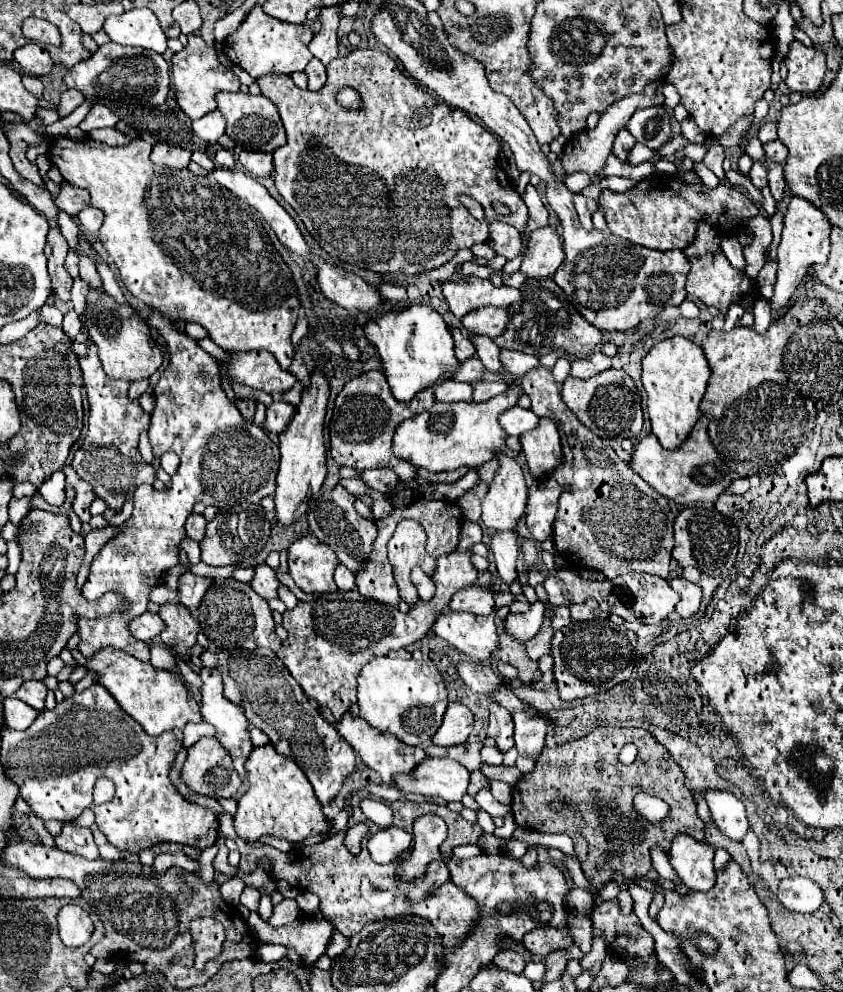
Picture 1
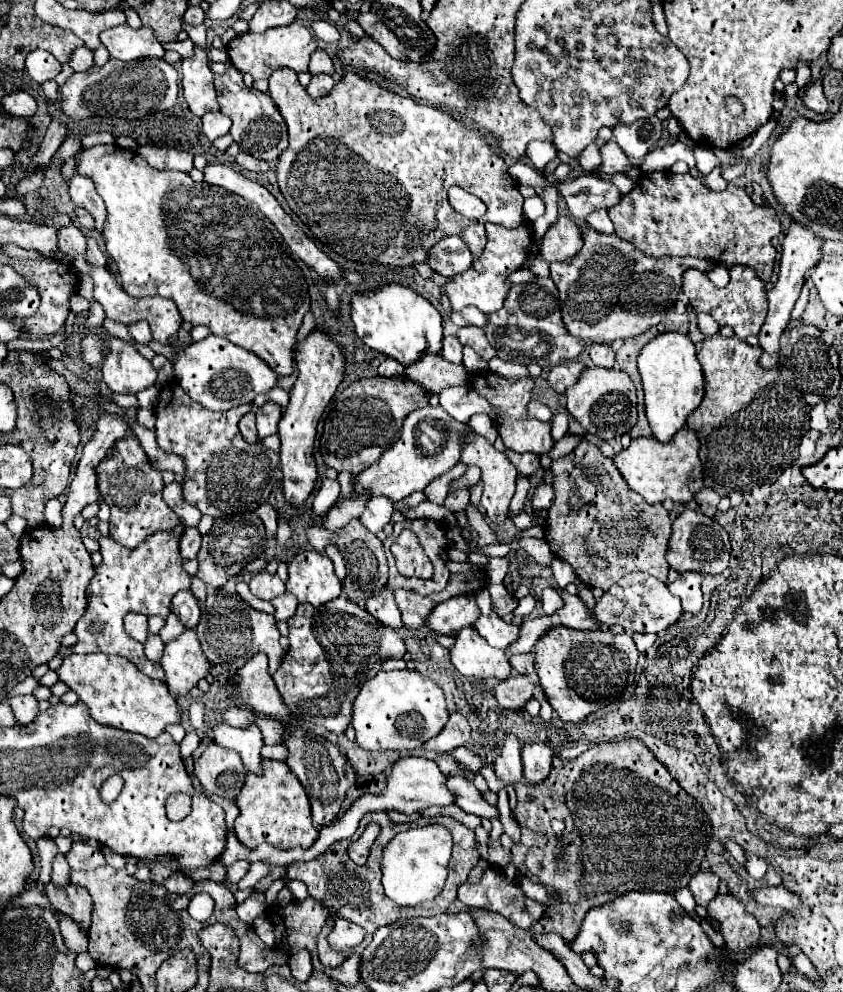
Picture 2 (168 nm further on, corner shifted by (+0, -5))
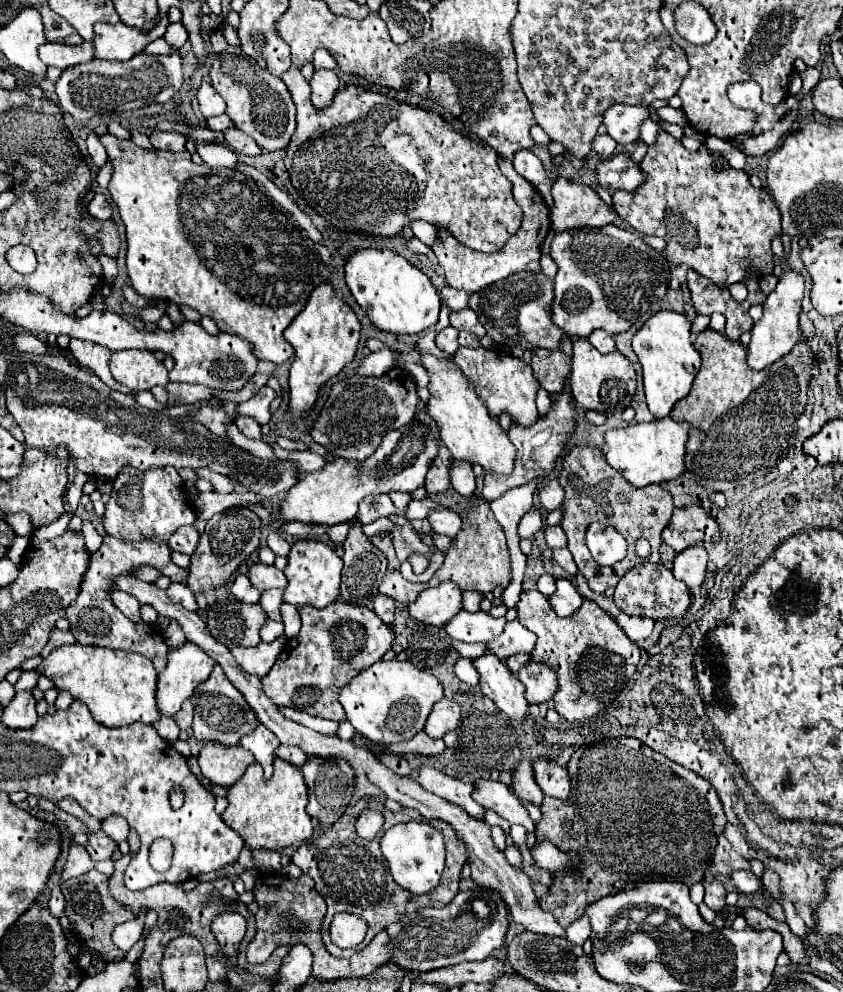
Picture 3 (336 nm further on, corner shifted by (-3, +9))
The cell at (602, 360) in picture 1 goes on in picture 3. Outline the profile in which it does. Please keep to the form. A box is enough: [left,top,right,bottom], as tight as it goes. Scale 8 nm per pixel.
[532,349,570,393]

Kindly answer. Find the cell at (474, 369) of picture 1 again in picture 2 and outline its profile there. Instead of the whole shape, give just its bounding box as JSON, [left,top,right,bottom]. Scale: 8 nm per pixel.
[405,355,469,393]

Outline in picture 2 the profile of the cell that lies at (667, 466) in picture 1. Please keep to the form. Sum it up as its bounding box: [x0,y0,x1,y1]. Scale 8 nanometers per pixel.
[613,427,703,503]

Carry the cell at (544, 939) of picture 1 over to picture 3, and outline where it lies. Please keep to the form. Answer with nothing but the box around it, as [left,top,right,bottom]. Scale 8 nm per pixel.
[536,737,726,927]

